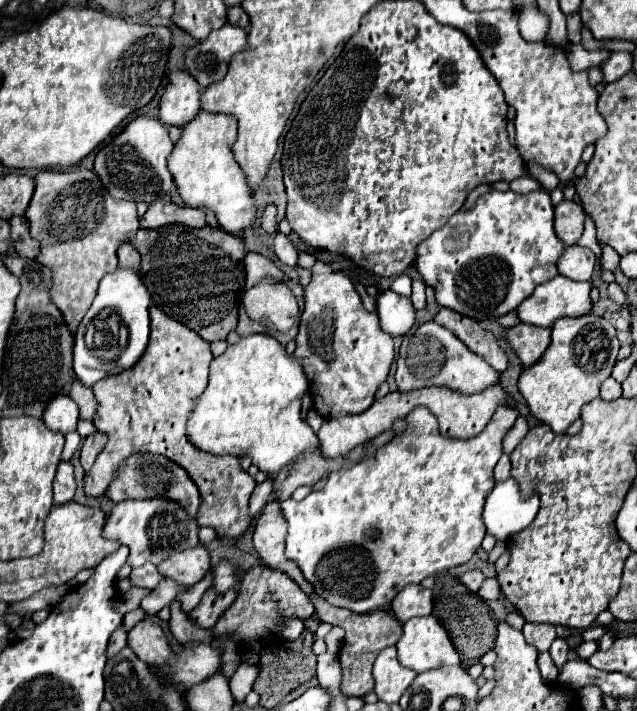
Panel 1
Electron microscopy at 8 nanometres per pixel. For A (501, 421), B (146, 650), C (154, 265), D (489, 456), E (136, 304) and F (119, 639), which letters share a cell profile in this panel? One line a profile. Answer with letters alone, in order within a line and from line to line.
A D
B
C
E
F

